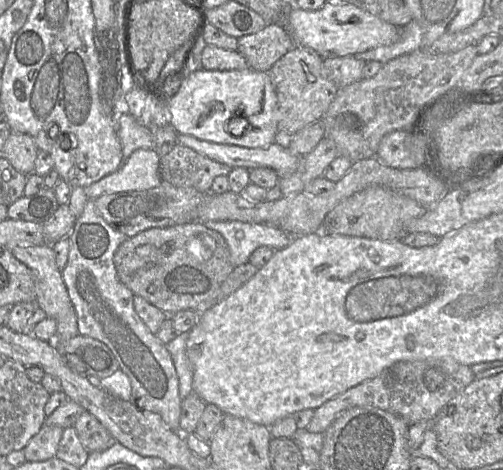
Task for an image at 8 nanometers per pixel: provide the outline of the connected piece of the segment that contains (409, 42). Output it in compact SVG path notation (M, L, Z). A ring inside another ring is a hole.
M412 19L408 24L400 28L400 38L395 43L372 48L353 56L365 62L379 61L385 64L392 59L424 47L424 32L417 21Z

